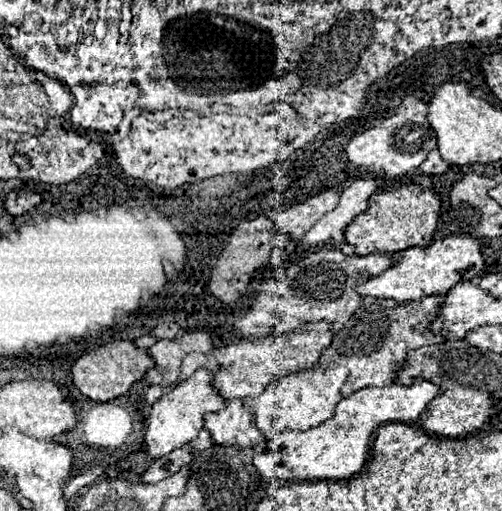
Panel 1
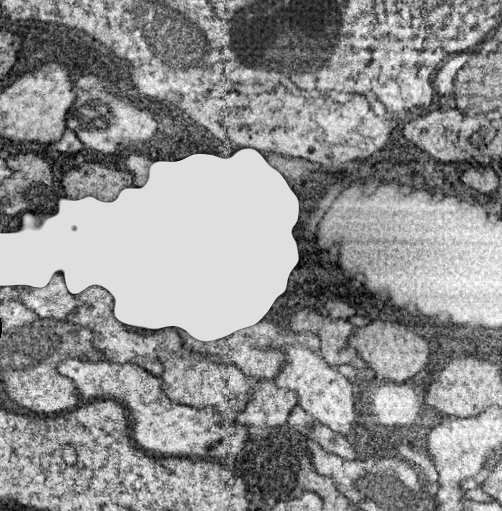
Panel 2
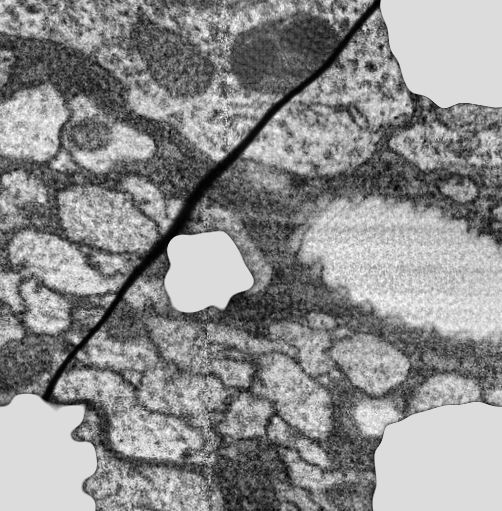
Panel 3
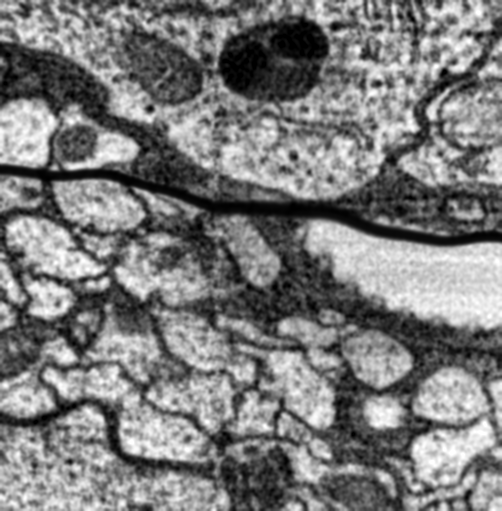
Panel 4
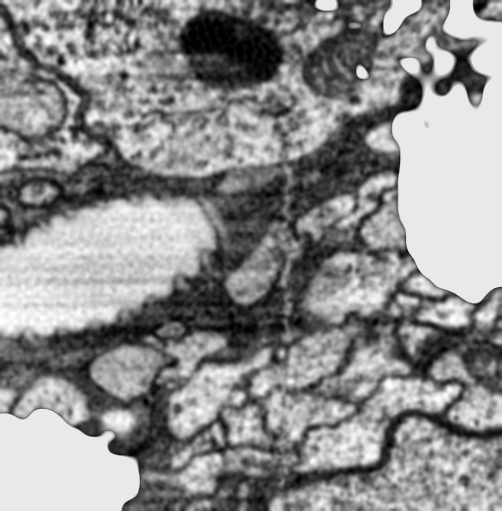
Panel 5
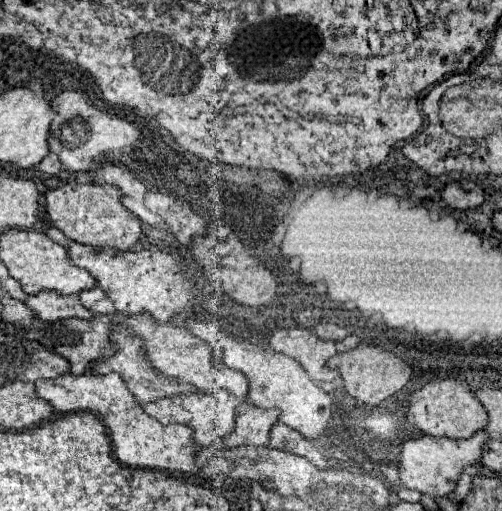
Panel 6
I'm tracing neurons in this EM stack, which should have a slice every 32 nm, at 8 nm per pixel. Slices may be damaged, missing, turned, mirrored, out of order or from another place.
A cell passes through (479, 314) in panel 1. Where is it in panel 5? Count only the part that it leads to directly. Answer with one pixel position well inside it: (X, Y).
(453, 315)

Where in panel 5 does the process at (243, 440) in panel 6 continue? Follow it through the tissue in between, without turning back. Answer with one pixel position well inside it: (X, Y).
(245, 427)

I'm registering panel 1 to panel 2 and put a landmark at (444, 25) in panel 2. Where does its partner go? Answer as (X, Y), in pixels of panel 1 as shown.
(60, 47)

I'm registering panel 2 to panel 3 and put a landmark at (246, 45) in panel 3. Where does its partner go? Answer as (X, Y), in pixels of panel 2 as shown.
(244, 23)

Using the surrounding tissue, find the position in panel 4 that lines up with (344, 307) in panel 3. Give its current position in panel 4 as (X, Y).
(353, 300)

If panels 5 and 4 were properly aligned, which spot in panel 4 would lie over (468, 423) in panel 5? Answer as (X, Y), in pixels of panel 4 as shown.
(32, 411)

